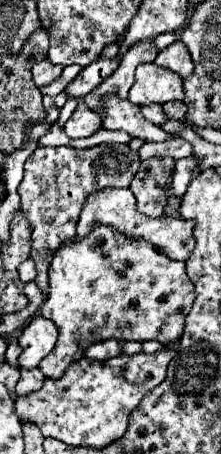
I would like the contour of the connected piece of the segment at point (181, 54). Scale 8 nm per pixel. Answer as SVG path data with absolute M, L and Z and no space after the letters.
M175 41L173 45L159 51L159 55L155 59L155 65L171 69L177 75L181 75L183 79L187 79L187 73L193 71L193 61L191 61L191 55L189 55L187 47L183 45L183 41Z

